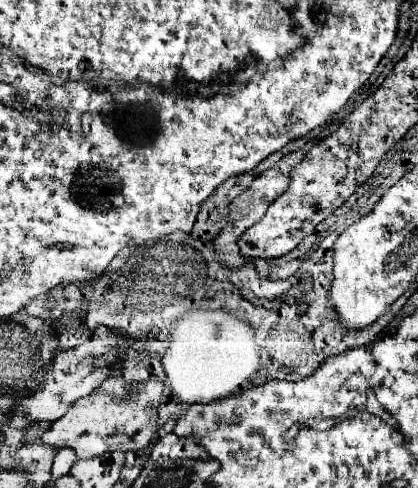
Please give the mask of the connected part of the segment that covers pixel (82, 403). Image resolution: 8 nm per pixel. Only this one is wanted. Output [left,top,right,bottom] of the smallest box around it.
[42,381,164,459]

